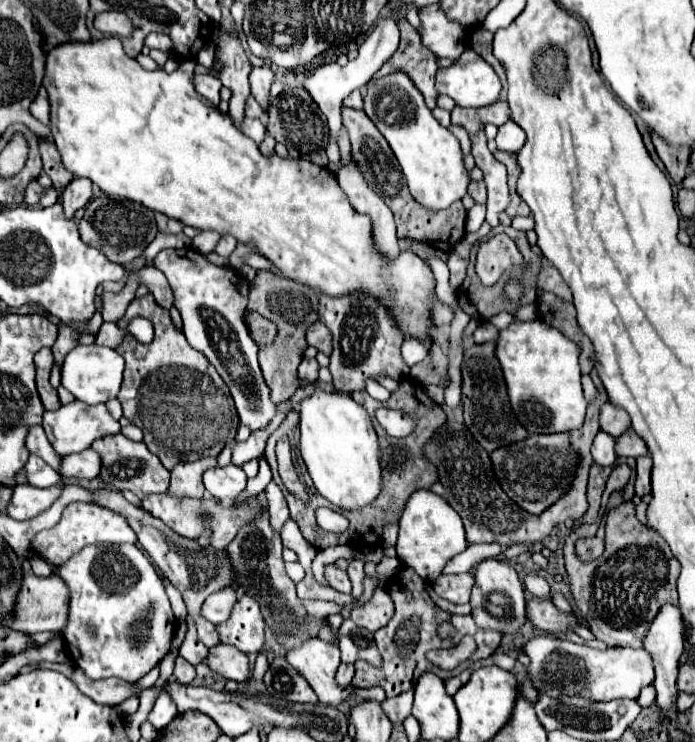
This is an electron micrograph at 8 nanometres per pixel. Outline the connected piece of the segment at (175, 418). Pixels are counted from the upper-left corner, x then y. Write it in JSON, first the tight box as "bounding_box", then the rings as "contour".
{"bounding_box":[117,295,239,469],"contour":[[[151,295],[133,299],[117,325],[127,329],[129,321],[135,317],[149,319],[155,337],[149,345],[129,345],[125,337],[117,347],[117,353],[125,359],[123,385],[117,395],[123,405],[123,415],[143,431],[143,443],[161,459],[165,469],[173,469],[179,461],[217,457],[223,447],[235,439],[239,427],[237,409],[225,381],[207,357],[187,343],[183,333],[175,329],[169,311],[159,307]]]}

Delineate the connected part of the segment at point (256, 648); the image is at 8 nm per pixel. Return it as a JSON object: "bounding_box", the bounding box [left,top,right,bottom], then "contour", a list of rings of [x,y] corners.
{"bounding_box":[217,603,265,653],"contour":[[[235,603],[229,619],[217,625],[221,643],[239,647],[243,653],[259,653],[265,643],[265,621],[255,607],[243,607]]]}

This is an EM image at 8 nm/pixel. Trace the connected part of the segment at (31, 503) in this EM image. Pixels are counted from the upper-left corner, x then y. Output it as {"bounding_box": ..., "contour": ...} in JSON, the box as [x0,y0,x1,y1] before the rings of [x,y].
{"bounding_box":[7,485,61,521],"contour":[[[17,485],[13,489],[7,515],[17,521],[27,521],[51,507],[51,503],[61,495],[61,485],[51,485],[47,489],[37,489],[31,485]]]}

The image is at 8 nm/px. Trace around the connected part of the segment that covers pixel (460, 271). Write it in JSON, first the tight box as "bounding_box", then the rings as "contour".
{"bounding_box":[447,221,489,287],"contour":[[[485,221],[479,228],[477,233],[467,233],[465,239],[449,253],[449,261],[447,265],[451,267],[451,287],[459,287],[465,279],[465,273],[467,273],[467,265],[469,265],[469,253],[471,253],[471,247],[475,245],[475,241],[479,241],[487,236],[489,233],[489,225]]]}

